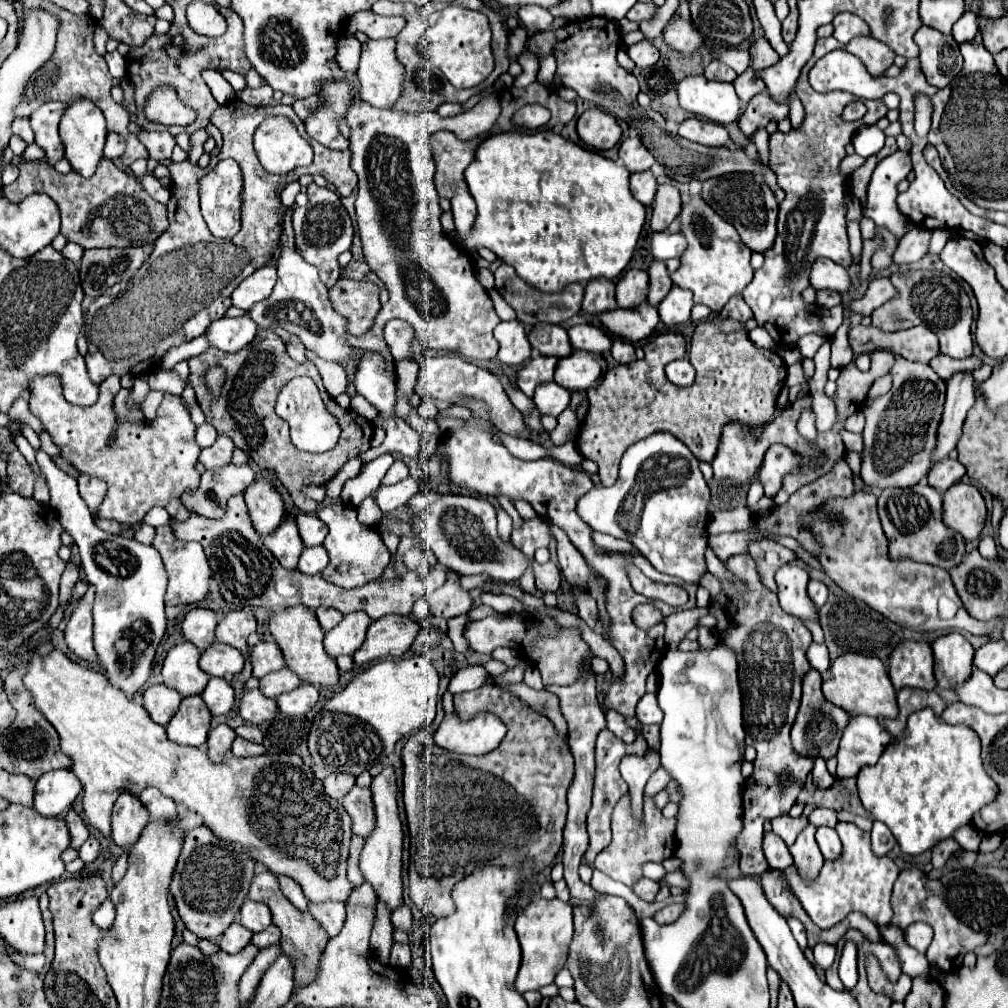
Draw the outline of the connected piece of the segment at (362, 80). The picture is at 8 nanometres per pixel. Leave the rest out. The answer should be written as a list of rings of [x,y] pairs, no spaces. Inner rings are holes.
[[[367,40],[361,44],[361,62],[357,70],[359,96],[377,108],[391,108],[403,92],[403,66],[395,60],[395,40]]]

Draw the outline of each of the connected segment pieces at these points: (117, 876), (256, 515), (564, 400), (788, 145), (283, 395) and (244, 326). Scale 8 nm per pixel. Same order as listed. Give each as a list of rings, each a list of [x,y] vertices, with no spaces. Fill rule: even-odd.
[[[123,853],[121,858],[117,860],[117,864],[115,864],[112,870],[112,880],[114,884],[117,884],[125,875],[127,870],[127,853]]]
[[[257,480],[245,490],[245,504],[251,524],[259,536],[271,534],[285,518],[283,498],[265,480]]]
[[[551,382],[551,384],[543,384],[535,390],[533,402],[535,402],[535,406],[539,408],[541,414],[559,416],[569,406],[569,396],[571,394],[565,388]]]
[[[819,38],[811,60],[805,64],[799,76],[797,92],[805,108],[805,120],[801,128],[791,130],[789,134],[775,132],[769,138],[771,146],[771,170],[777,174],[779,186],[785,190],[787,198],[779,204],[777,218],[777,238],[775,244],[763,252],[765,262],[759,270],[755,270],[755,278],[743,290],[745,302],[751,306],[755,320],[761,328],[765,328],[771,338],[779,346],[795,346],[799,338],[805,334],[819,334],[831,338],[843,322],[843,310],[825,310],[815,304],[807,304],[801,296],[805,288],[809,288],[809,272],[817,258],[829,258],[843,268],[849,268],[853,258],[849,254],[847,240],[847,224],[845,224],[845,204],[843,198],[847,194],[847,178],[839,174],[839,162],[845,158],[845,144],[851,142],[853,134],[865,126],[875,124],[879,118],[887,114],[885,102],[865,100],[867,114],[861,120],[845,122],[841,118],[843,108],[857,100],[849,92],[833,90],[833,92],[815,92],[807,80],[813,64],[823,58],[827,52],[839,48],[839,42],[831,38]]]
[[[307,376],[293,378],[277,396],[277,414],[289,422],[291,426],[291,440],[293,444],[306,452],[327,452],[337,444],[339,440],[339,424],[337,420],[325,410],[325,404],[319,396],[319,390],[315,382]]]
[[[243,316],[213,320],[205,330],[205,336],[211,346],[223,352],[239,352],[255,338],[255,332],[255,322],[249,316]]]

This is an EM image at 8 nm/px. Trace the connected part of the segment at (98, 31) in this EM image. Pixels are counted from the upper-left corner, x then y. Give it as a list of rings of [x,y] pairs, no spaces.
[[[97,25],[93,35],[93,43],[99,55],[104,56],[106,54],[106,43],[108,40],[109,37],[106,31],[100,25]]]

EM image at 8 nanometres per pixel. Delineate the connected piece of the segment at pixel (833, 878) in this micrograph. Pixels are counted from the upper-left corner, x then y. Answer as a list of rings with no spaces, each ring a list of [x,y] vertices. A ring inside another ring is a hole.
[[[839,822],[839,838],[843,842],[843,852],[839,860],[827,860],[819,880],[815,884],[803,884],[799,874],[793,868],[783,872],[795,896],[801,900],[805,912],[819,928],[831,928],[841,922],[849,912],[863,912],[875,924],[889,924],[891,920],[891,890],[899,876],[899,868],[891,858],[879,858],[871,850],[869,832],[863,832],[853,822]]]

